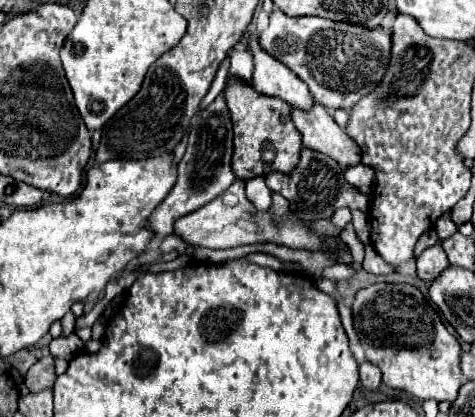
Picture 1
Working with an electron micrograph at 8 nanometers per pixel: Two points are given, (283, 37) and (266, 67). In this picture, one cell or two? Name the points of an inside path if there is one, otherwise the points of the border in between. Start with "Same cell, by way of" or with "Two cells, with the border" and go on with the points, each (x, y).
Two cells, with the border (258, 38), (260, 48), (264, 52), (273, 56), (273, 59), (285, 64), (289, 71), (294, 72), (302, 82), (308, 85), (315, 103)

